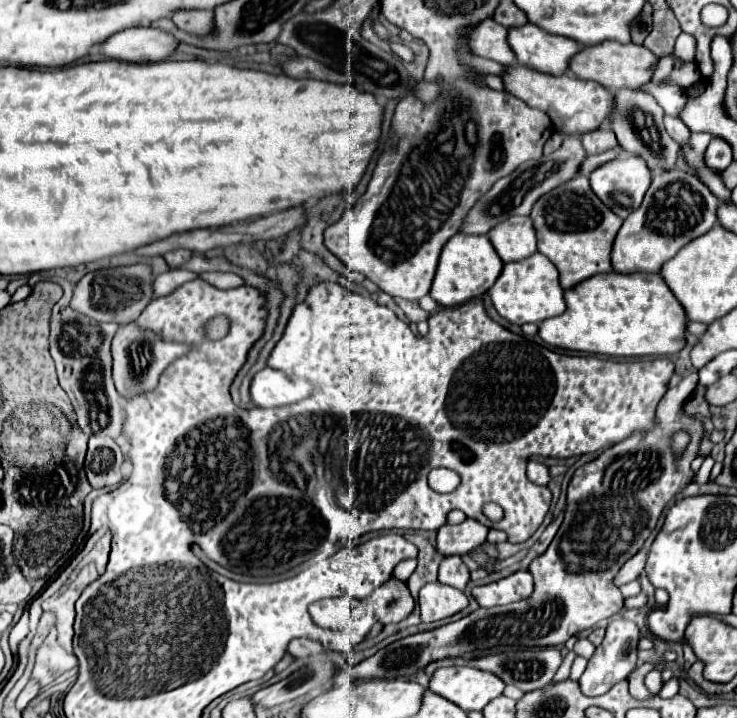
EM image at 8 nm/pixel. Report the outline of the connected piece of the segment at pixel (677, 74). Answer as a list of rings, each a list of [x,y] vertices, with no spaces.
[[[693,62],[675,68],[675,70],[671,72],[671,76],[669,76],[669,82],[675,82],[675,84],[679,84],[679,86],[683,86],[683,88],[689,88],[689,84],[693,84],[693,82],[697,82],[697,80],[701,80],[701,76],[699,76],[699,70],[695,68]]]

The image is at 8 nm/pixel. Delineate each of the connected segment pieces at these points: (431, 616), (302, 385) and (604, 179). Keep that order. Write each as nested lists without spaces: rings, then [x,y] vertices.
[[[439,582],[425,584],[419,590],[417,602],[419,602],[419,610],[421,610],[421,622],[443,620],[469,606],[469,598],[463,592],[459,592],[451,586],[443,586]]]
[[[265,366],[251,380],[251,402],[259,408],[277,408],[299,402],[313,394],[315,386],[307,380],[287,376],[281,370]]]
[[[641,158],[611,160],[591,172],[591,188],[619,218],[635,212],[651,184],[651,170]]]

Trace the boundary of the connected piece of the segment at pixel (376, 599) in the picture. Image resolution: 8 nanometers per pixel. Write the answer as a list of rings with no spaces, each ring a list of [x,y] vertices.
[[[397,578],[383,584],[373,596],[367,597],[362,602],[374,607],[380,623],[394,621],[394,617],[398,615],[410,615],[415,606],[407,583],[399,582]]]

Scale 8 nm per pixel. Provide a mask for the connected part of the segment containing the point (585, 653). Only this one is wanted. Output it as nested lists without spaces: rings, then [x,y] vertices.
[[[579,638],[579,640],[575,642],[575,648],[573,648],[573,650],[575,650],[577,656],[583,656],[583,658],[587,658],[587,660],[595,654],[595,646],[593,646],[587,638]]]

